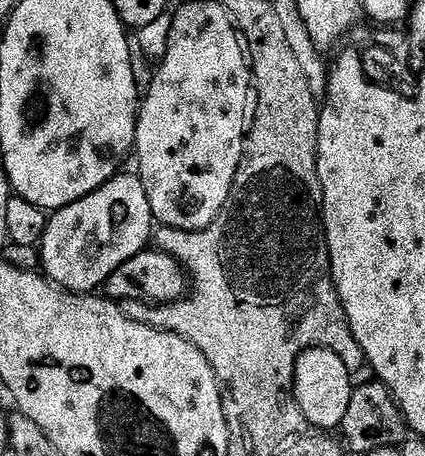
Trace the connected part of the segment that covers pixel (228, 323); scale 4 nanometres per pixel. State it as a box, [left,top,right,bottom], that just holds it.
[120,23,349,437]

